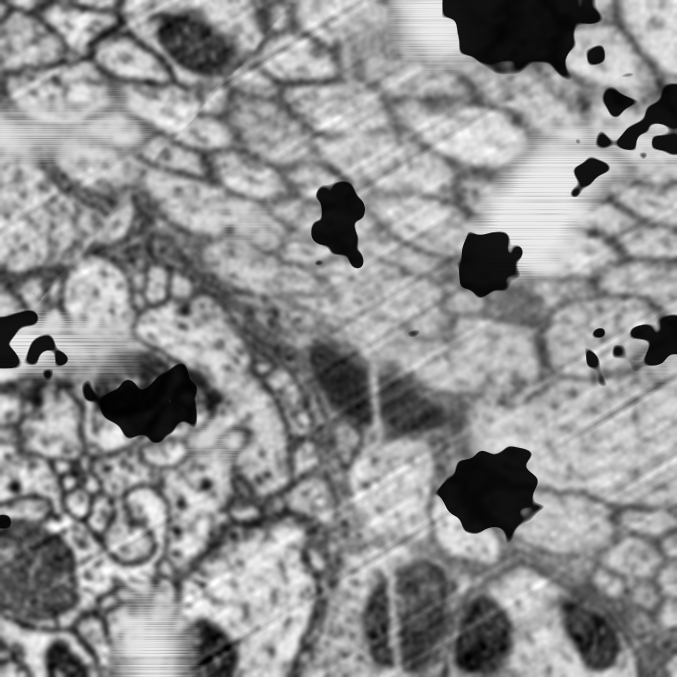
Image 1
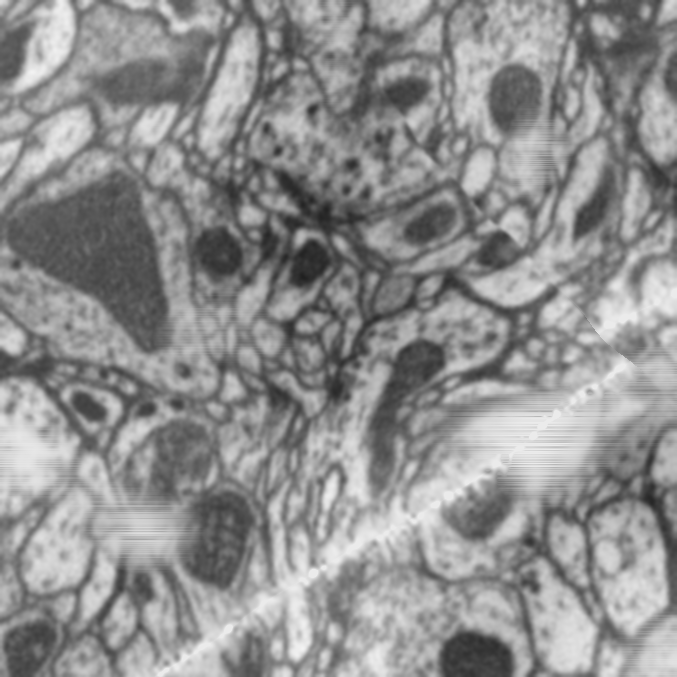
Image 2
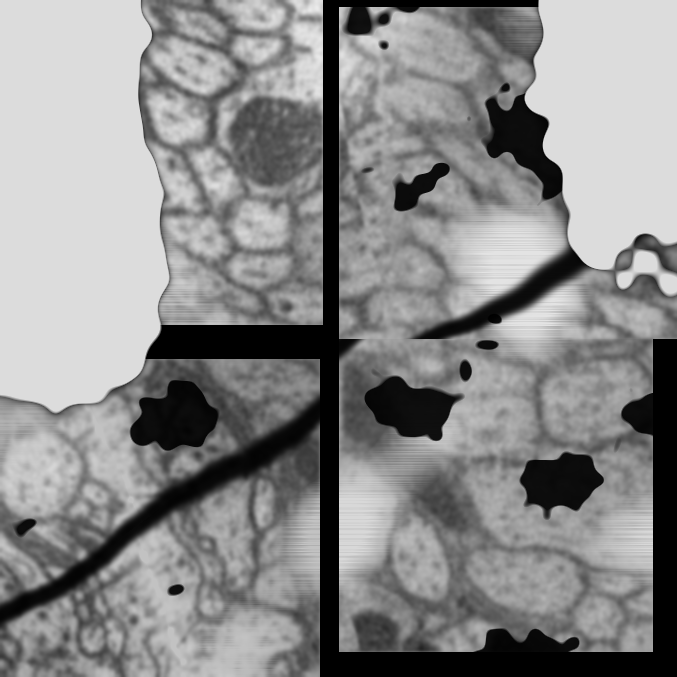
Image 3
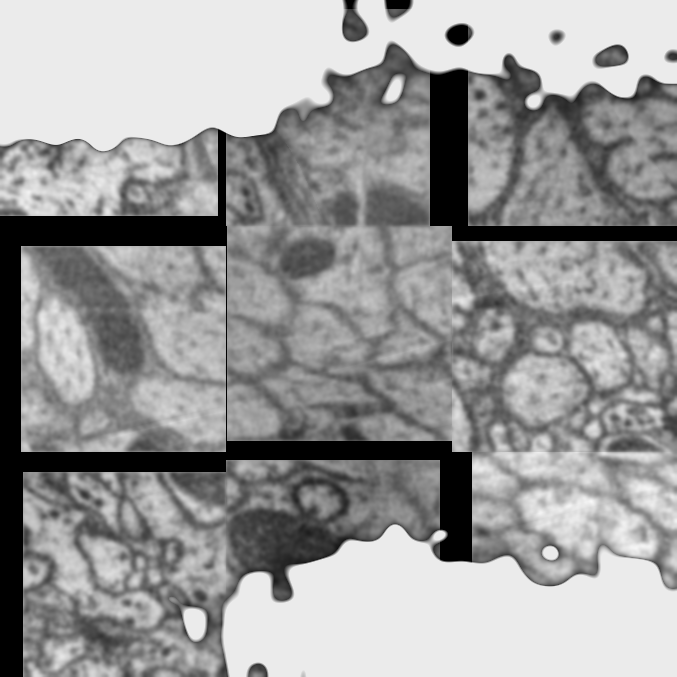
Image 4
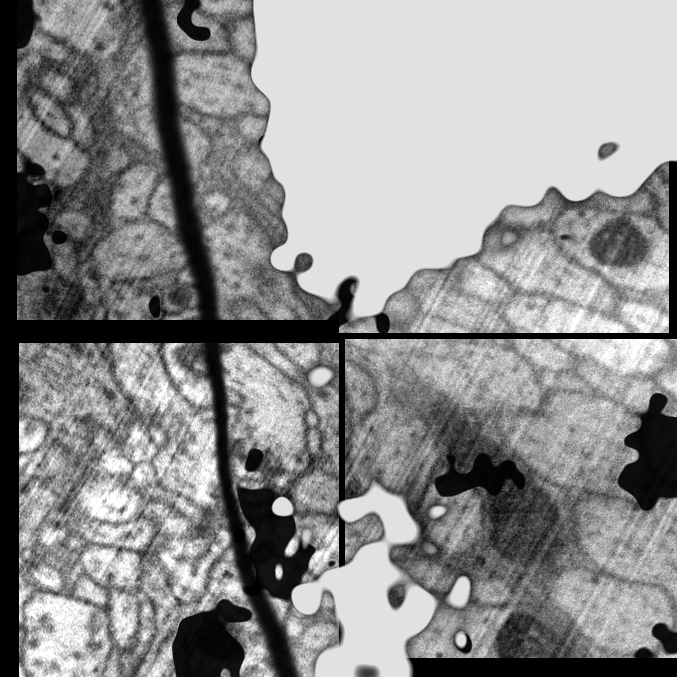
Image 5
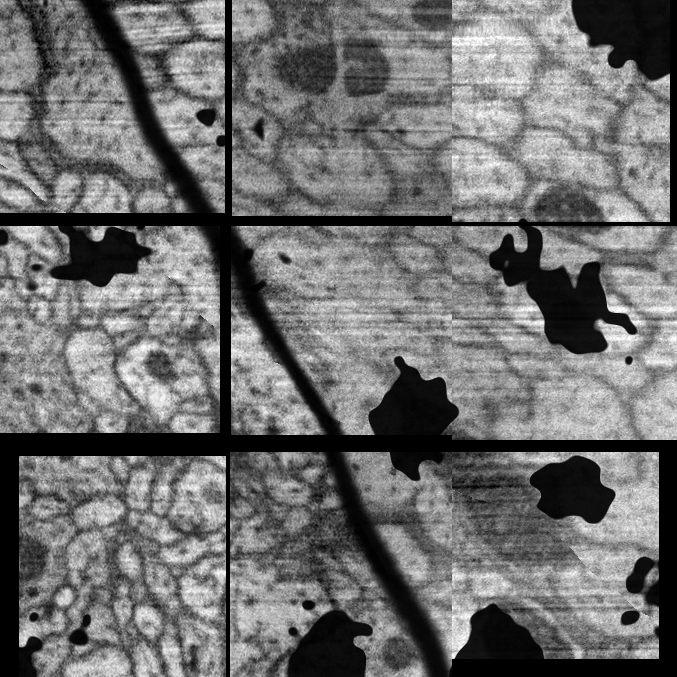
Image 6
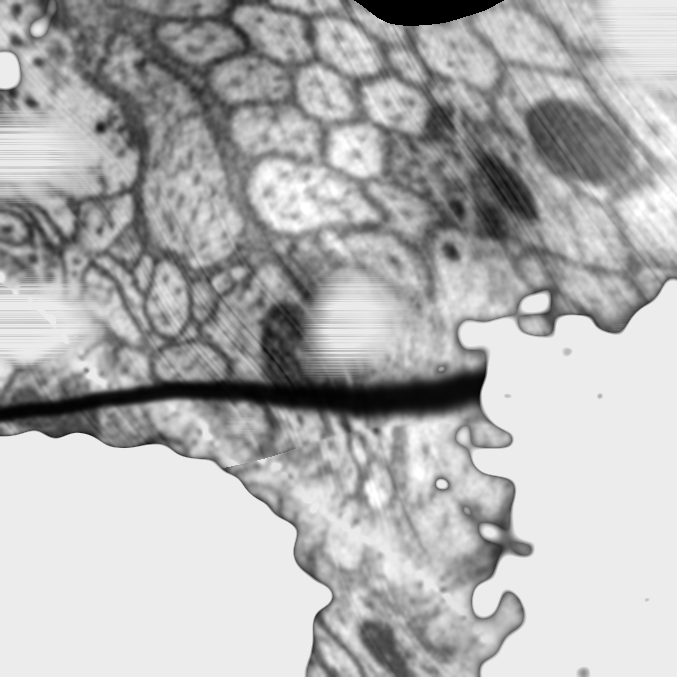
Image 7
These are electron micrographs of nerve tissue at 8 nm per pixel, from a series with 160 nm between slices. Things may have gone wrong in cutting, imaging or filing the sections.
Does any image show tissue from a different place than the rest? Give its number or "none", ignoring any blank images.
2

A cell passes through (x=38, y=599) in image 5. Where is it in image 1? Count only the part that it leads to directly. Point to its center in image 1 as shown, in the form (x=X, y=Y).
(x=66, y=675)

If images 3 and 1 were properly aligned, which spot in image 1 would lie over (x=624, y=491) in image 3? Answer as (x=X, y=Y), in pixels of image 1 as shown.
(x=670, y=428)

